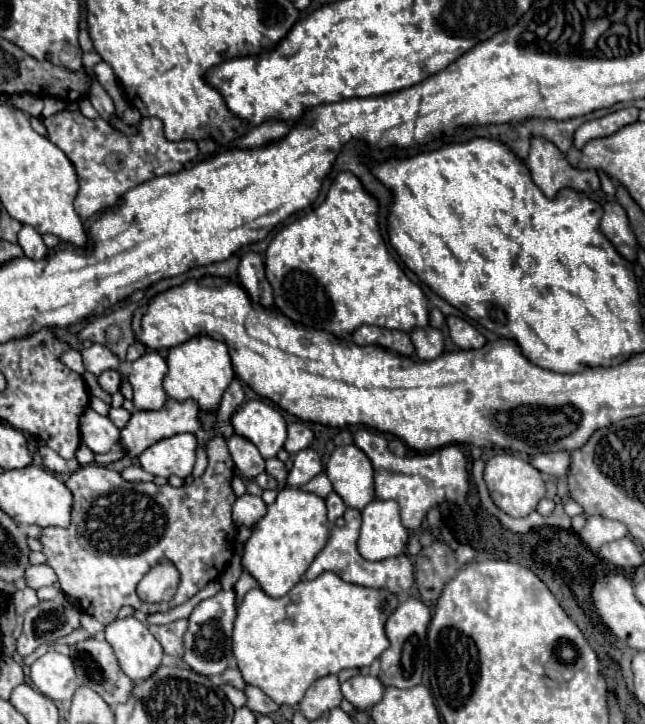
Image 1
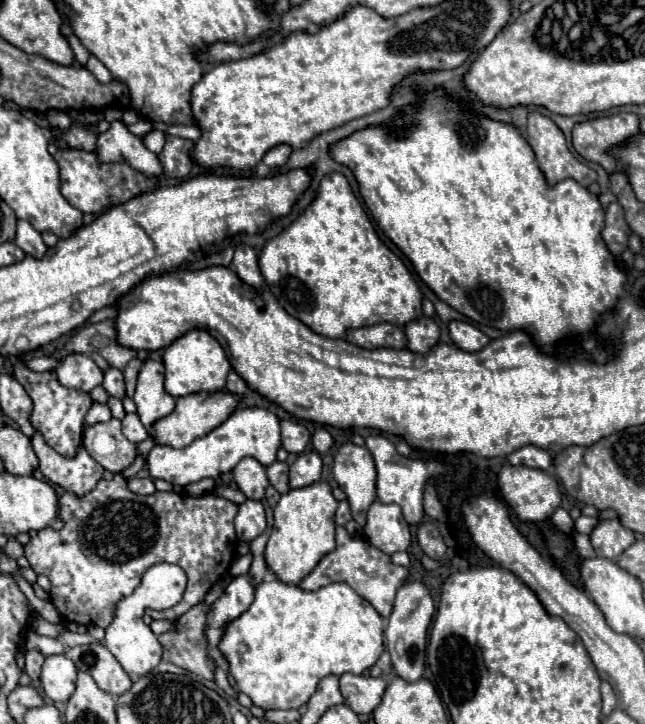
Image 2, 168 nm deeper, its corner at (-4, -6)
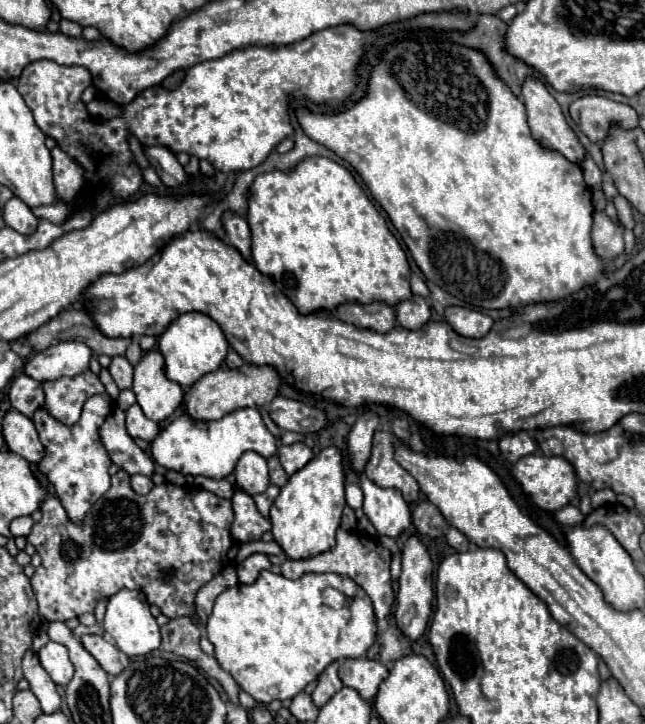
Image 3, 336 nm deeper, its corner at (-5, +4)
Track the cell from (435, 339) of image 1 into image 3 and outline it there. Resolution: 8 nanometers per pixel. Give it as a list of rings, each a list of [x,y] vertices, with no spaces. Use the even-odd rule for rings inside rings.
[[[413,294],[409,300],[403,300],[395,306],[397,322],[409,330],[417,330],[417,326],[423,326],[431,318],[431,308],[423,296]]]

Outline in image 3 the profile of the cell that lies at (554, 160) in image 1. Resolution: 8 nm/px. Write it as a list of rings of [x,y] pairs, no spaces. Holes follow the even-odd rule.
[[[527,76],[525,82],[523,82],[523,98],[525,98],[525,110],[527,110],[527,120],[529,120],[529,128],[533,132],[533,136],[537,140],[543,142],[543,146],[547,148],[553,148],[557,152],[561,152],[567,160],[575,162],[575,164],[581,164],[583,158],[585,158],[585,148],[581,146],[581,142],[577,140],[577,136],[573,134],[573,130],[569,128],[563,112],[561,112],[561,106],[557,104],[557,100],[549,94],[547,86],[539,80],[539,78],[531,78]]]

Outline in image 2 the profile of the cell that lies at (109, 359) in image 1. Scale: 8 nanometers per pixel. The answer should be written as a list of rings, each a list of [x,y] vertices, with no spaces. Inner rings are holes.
[[[86,354],[64,356],[64,360],[54,372],[58,374],[60,384],[68,388],[80,388],[84,392],[90,392],[104,380],[104,370],[100,370],[98,364]]]

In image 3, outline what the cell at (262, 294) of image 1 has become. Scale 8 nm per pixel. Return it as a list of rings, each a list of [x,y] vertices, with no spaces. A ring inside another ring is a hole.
[[[227,210],[223,214],[223,228],[229,242],[243,254],[245,260],[251,260],[251,234],[249,234],[249,226],[245,218]]]

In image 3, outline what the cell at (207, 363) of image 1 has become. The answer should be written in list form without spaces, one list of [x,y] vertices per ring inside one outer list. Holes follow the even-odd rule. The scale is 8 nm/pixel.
[[[187,312],[175,318],[159,336],[157,344],[165,358],[165,376],[181,384],[183,388],[195,384],[201,376],[215,372],[223,364],[229,348],[223,330],[217,326],[213,318],[209,318],[203,312]]]

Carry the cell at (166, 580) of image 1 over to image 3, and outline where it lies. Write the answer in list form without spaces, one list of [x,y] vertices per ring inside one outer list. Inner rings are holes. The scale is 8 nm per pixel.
[[[121,590],[109,598],[105,620],[103,620],[105,632],[115,640],[115,646],[125,652],[127,656],[143,656],[159,648],[161,644],[161,634],[159,634],[159,624],[149,612],[149,604],[145,602],[143,594],[131,592],[131,590]]]

